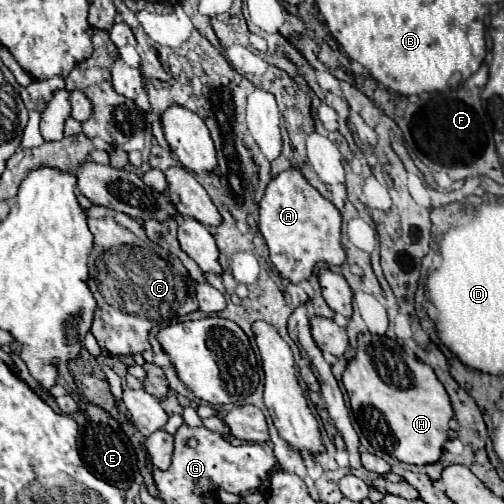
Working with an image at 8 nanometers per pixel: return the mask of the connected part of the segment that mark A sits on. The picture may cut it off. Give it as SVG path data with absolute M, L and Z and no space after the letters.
M296 168L272 178L260 200L258 226L270 250L270 262L284 278L296 284L308 280L316 264L342 264L346 260L346 252L340 244L340 224L342 216L334 204L324 200Z

